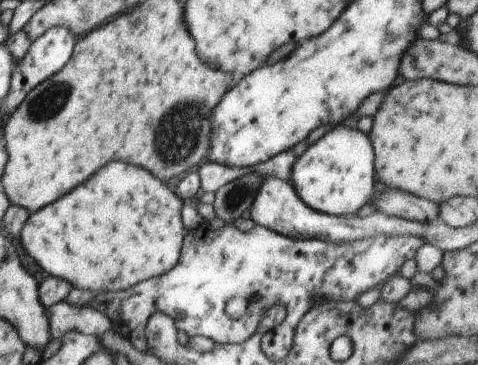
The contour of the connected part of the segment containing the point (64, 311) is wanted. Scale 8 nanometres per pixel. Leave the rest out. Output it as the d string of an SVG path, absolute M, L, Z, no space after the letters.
M66 300L48 307L50 313L50 341L63 337L68 331L80 331L82 335L101 336L116 328L111 319L88 307L88 305L70 305Z

